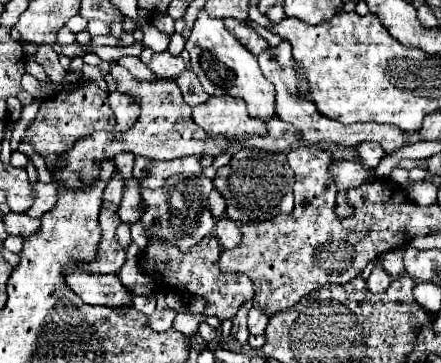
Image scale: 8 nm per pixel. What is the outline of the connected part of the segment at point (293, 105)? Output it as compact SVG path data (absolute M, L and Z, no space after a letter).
M282 41L278 47L274 49L266 49L266 53L258 55L260 67L264 77L274 85L276 93L278 93L278 105L276 105L276 115L286 121L292 123L298 131L300 137L308 143L336 143L336 145L356 145L362 141L374 141L378 143L386 153L394 153L396 149L404 147L408 143L406 135L394 127L394 125L380 125L380 123L370 123L370 125L342 125L336 121L330 121L328 117L322 117L318 113L318 109L314 109L314 103L308 97L300 97L300 89L298 89L298 79L296 79L296 69L294 69L294 59L290 53L290 45L286 45L286 41Z

